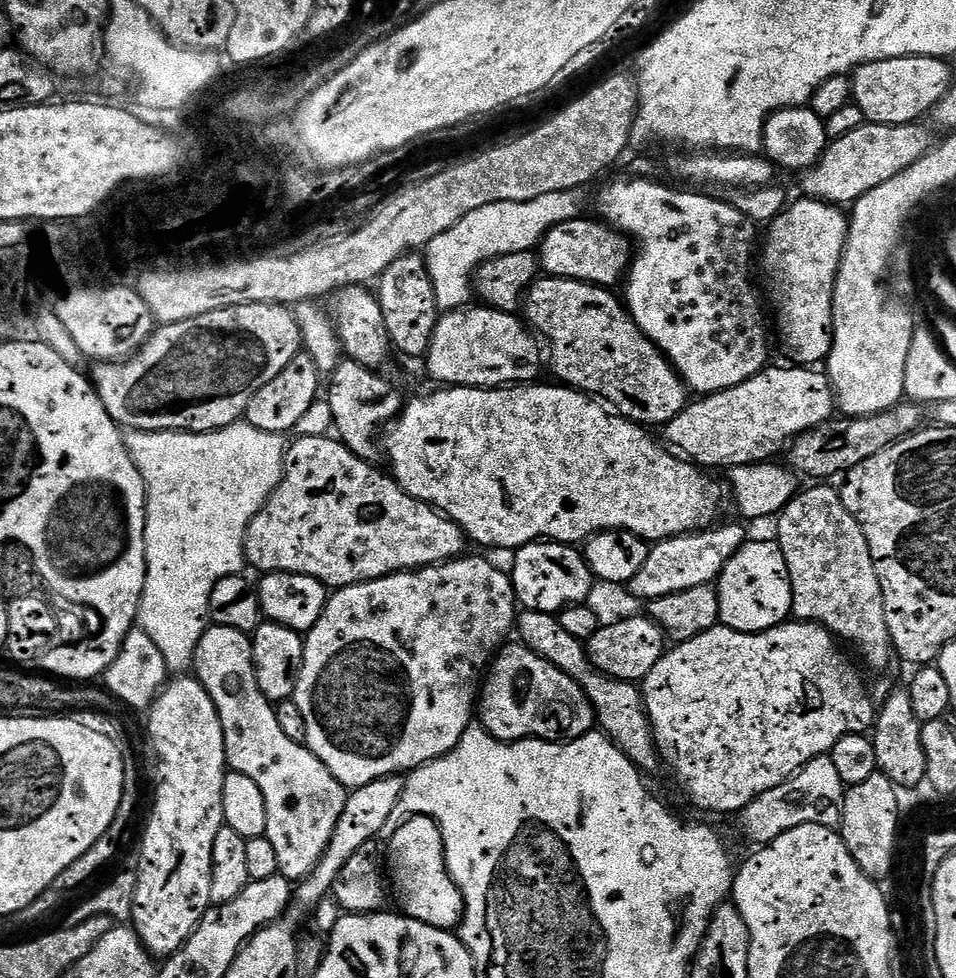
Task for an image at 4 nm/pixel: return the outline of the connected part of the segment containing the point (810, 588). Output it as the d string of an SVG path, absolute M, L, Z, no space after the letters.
M820 482L812 486L816 488L808 488L805 492L804 489L797 491L778 516L780 525L774 536L786 558L792 587L792 616L800 622L824 625L841 641L849 640L870 667L884 668L888 659L893 659L894 649L890 630L886 626L882 586L874 570L874 558L870 558L870 546L866 542L862 526L858 526L850 510L846 510L839 491L835 487L827 488L828 486L827 483Z

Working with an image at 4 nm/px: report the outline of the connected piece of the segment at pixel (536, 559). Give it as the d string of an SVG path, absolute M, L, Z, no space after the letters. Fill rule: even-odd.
M533 542L515 549L510 567L512 585L519 607L524 610L559 613L569 604L582 604L589 598L594 577L584 560L583 551L571 544Z

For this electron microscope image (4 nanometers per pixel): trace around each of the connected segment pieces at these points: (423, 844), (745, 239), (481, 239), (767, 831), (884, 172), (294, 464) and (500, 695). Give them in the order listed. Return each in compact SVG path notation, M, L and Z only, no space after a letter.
M428 816L407 817L388 844L390 850L386 852L386 868L399 911L436 929L457 929L464 919L464 899L447 870L444 839L436 820Z
M631 178L632 180L608 180L605 179L600 189L596 192L596 208L599 219L617 228L618 231L627 234L633 241L640 240L640 248L635 249L630 260L630 267L626 273L626 283L623 285L626 307L632 321L639 326L650 342L654 342L657 348L668 357L680 379L689 389L696 394L711 394L721 392L727 388L738 386L746 382L754 374L758 374L769 363L768 360L768 332L764 329L764 312L760 309L760 300L748 281L748 267L752 264L752 243L757 243L757 225L742 214L727 199L715 200L712 196L699 196L696 192L679 192L676 188L667 188L664 184L655 184L652 178Z
M575 191L542 194L530 202L494 202L466 214L446 234L438 234L427 246L428 273L434 282L436 304L441 310L463 308L474 296L474 277L481 264L495 256L533 251L554 226L581 215Z
M831 755L815 756L786 782L751 800L744 811L739 813L738 820L744 823L745 834L756 846L769 844L774 838L786 834L786 830L807 824L839 829L840 805L844 803L845 791L846 786L838 778L838 769L834 767Z
M863 124L850 134L835 137L824 151L824 157L815 168L803 173L805 197L813 200L827 200L837 206L851 206L856 199L882 182L890 182L902 170L914 166L934 146L933 129L915 124Z
M304 436L289 448L287 445L282 456L284 473L280 485L252 519L244 539L245 561L251 567L253 564L257 573L306 574L318 578L325 588L335 590L465 555L464 531L451 518L405 492L391 475L383 476L375 463L358 458L339 439L329 436Z
M519 642L505 643L496 653L494 663L487 669L478 693L478 720L491 736L509 742L533 738L567 742L585 736L594 728L594 713L588 695L558 666L534 654Z

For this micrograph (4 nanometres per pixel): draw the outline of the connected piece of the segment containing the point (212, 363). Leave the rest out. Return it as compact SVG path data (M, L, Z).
M243 304L214 310L210 314L202 314L186 322L157 327L145 344L128 359L97 363L93 367L96 369L90 372L90 379L100 396L102 406L106 406L110 418L115 424L120 425L121 429L133 432L217 432L219 428L237 423L247 413L250 398L254 398L254 394L258 394L258 390L262 390L262 386L266 386L267 381L276 378L302 349L301 328L297 324L295 313L289 307L281 304Z

